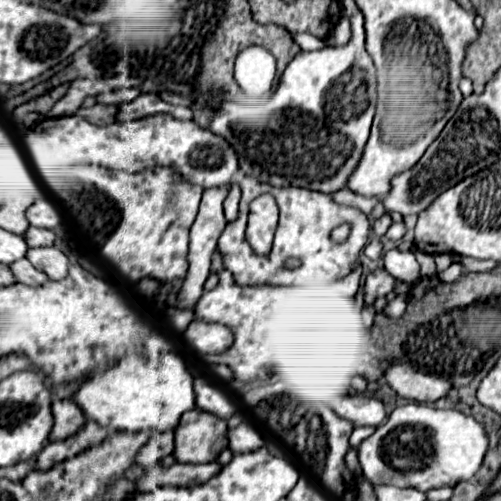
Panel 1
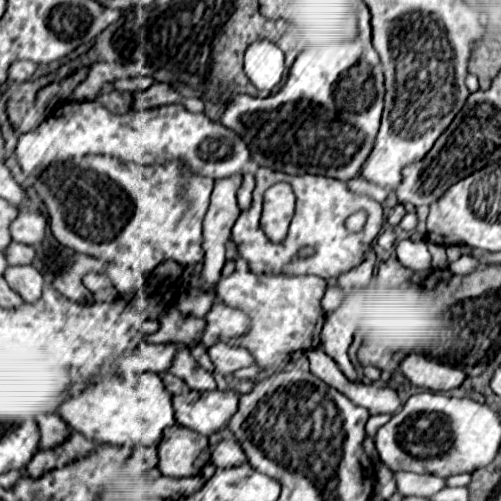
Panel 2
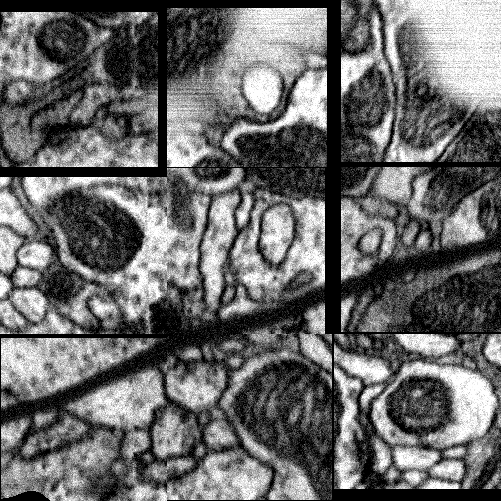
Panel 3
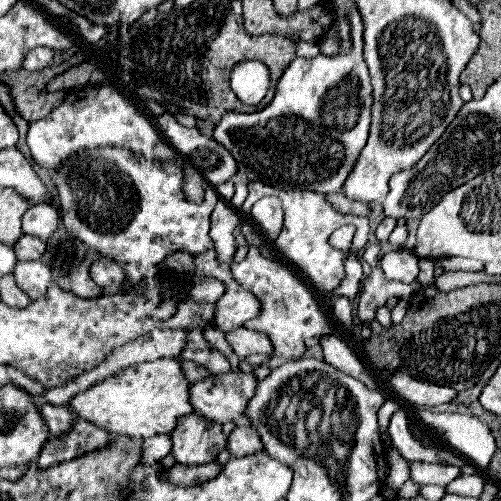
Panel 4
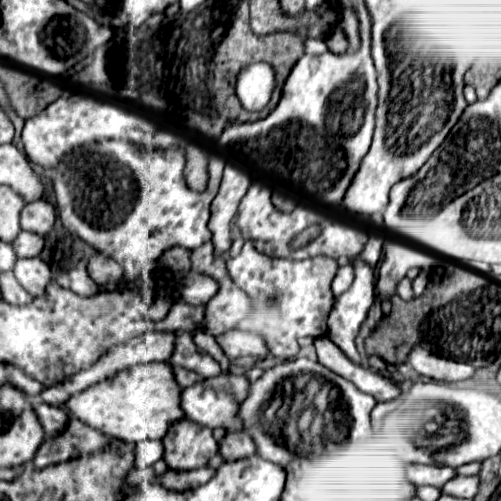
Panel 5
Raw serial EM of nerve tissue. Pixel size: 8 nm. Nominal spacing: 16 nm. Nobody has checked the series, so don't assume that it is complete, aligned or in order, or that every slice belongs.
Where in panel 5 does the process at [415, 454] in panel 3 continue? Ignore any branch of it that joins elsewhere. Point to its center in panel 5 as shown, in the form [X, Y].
[436, 476]

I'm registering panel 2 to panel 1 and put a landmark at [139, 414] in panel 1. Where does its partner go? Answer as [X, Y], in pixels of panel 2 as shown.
[121, 428]

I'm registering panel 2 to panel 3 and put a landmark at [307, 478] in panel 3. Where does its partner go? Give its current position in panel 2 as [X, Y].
[314, 491]

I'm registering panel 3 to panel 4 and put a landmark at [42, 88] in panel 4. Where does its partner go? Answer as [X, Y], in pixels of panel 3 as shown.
[25, 126]

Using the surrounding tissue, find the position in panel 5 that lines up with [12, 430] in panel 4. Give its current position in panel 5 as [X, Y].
[8, 430]

